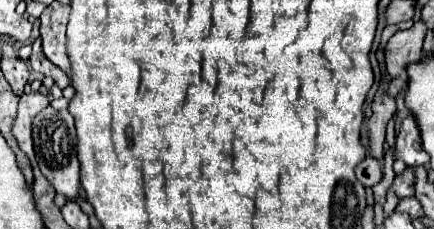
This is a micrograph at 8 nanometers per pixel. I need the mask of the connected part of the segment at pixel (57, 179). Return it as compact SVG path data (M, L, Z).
M48 105L32 121L32 139L34 139L34 151L38 157L42 175L54 185L56 193L62 193L68 199L74 199L78 195L78 187L80 187L80 161L76 157L74 119L68 115L66 109L56 111Z

